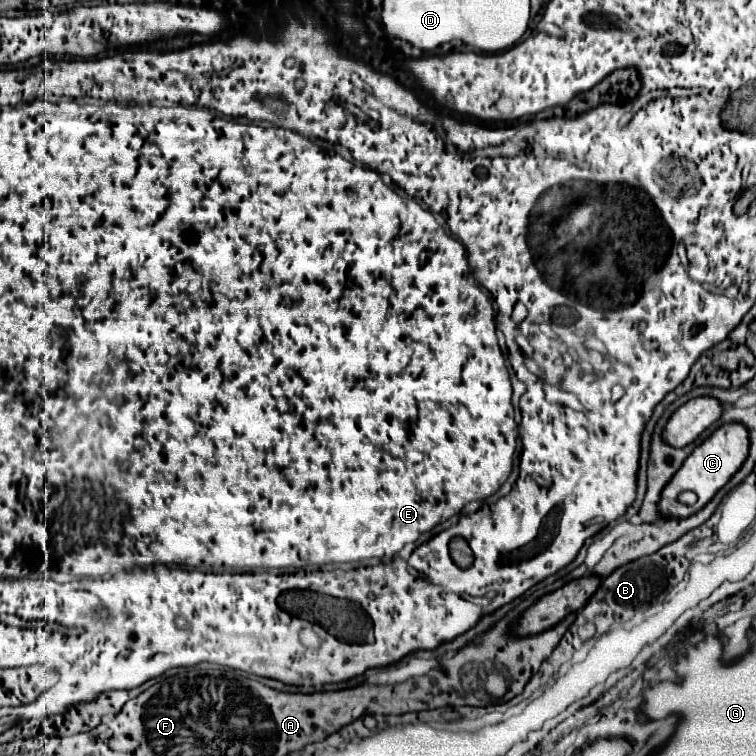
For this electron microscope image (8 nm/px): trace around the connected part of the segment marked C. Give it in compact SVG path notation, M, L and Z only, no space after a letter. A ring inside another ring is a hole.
M724 424L720 426L708 440L704 440L700 446L694 448L694 452L684 460L680 470L672 476L672 480L662 488L660 498L658 498L658 514L662 520L670 516L674 518L688 518L702 510L712 496L730 480L730 476L740 468L740 464L748 456L748 432L740 424ZM682 490L692 490L698 496L698 502L694 506L682 506L676 502L676 496Z

